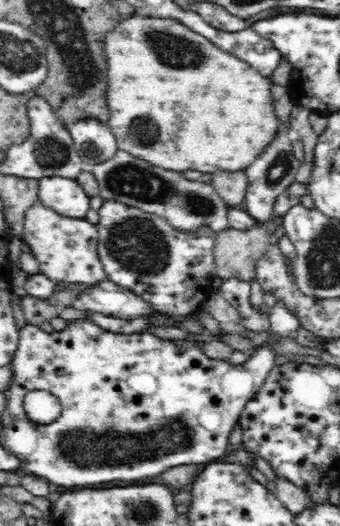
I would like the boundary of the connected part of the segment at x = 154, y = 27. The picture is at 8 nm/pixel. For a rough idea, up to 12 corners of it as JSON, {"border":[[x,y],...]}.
{"border":[[174,18],[104,39],[118,150],[244,171],[271,78]]}

